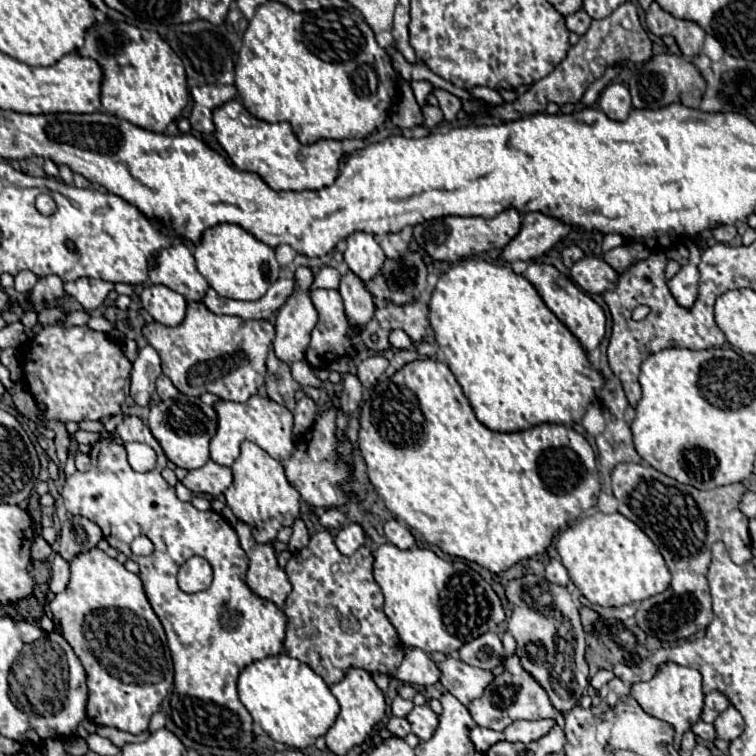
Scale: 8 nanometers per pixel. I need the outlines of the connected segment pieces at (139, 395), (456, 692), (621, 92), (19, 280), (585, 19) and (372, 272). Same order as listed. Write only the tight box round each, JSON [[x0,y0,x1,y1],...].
[[131,344,161,406],[437,656,493,704],[597,84,629,120],[15,270,39,292],[565,8,591,36],[345,232,385,282]]

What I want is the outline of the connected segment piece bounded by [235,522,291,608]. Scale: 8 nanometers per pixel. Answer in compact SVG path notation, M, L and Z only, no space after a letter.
M243 522L235 526L235 532L239 536L241 548L249 556L247 586L253 590L255 596L265 598L281 608L291 592L291 584L287 580L287 574L277 566L275 550L269 544L257 544L251 536L249 526Z

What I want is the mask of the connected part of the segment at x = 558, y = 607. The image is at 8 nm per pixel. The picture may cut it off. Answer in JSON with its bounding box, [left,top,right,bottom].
[507,574,589,712]

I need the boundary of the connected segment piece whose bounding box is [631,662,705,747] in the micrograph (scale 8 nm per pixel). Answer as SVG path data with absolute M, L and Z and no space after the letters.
M663 664L657 674L649 682L633 684L631 696L639 702L639 706L653 718L669 722L675 730L674 740L680 747L683 734L701 718L703 712L703 690L701 690L701 674L695 668L685 668L679 664Z

